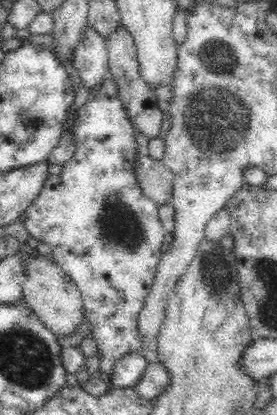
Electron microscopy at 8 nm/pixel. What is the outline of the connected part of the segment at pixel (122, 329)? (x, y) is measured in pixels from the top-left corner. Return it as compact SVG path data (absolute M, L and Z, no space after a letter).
M111 74L102 80L102 84L96 84L96 88L90 90L86 104L78 110L73 131L73 143L75 144L76 149L75 154L63 164L63 169L58 176L50 175L45 180L42 192L37 196L35 202L27 208L27 211L24 212L21 219L26 225L29 236L34 236L38 241L42 240L42 242L46 242L50 248L53 261L76 283L76 286L80 291L82 307L84 307L84 320L82 320L80 326L85 326L88 334L91 334L91 338L95 339L96 345L98 345L98 353L102 355L99 376L107 377L114 372L114 366L116 362L122 359L122 356L125 356L130 352L142 352L146 348L143 340L136 335L138 334L138 331L136 331L136 326L138 326L138 312L142 310L144 300L146 300L146 296L148 296L148 292L150 292L152 288L157 266L163 255L160 246L162 246L162 242L164 242L164 234L166 234L166 231L163 229L157 204L152 201L152 199L144 196L144 193L137 182L135 160L136 157L140 155L141 151L134 138L136 134L135 128L132 126L131 120L128 118L127 109L124 106L123 100L120 98L116 81Z

